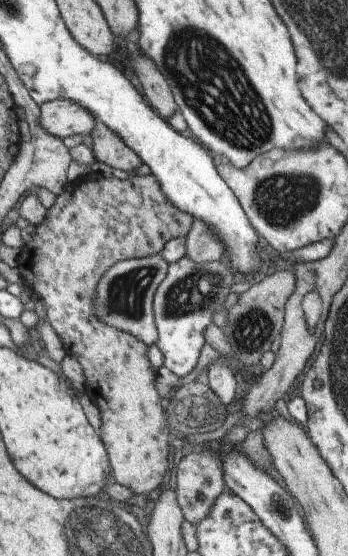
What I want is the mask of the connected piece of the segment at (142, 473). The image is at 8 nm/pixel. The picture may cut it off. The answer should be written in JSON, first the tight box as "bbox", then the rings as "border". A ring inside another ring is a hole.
{"bbox":[18,173,195,503],"border":[[[97,173],[92,174],[88,178],[82,178],[76,186],[64,188],[64,192],[60,192],[55,204],[47,209],[48,211],[44,222],[39,226],[36,226],[32,242],[30,242],[28,246],[24,246],[18,250],[20,253],[20,256],[18,256],[18,268],[20,269],[24,284],[31,290],[33,296],[44,302],[44,306],[46,306],[46,310],[48,311],[48,321],[52,328],[54,328],[56,334],[58,334],[58,337],[62,340],[65,351],[69,355],[75,356],[84,370],[84,375],[87,380],[85,384],[86,393],[94,400],[95,405],[100,410],[102,425],[98,433],[101,436],[104,448],[107,449],[109,455],[111,474],[113,475],[112,482],[126,486],[126,488],[136,494],[136,500],[139,500],[141,503],[147,503],[147,495],[150,494],[152,490],[158,488],[163,481],[167,481],[168,446],[172,439],[172,430],[168,425],[164,408],[162,408],[163,400],[159,396],[158,390],[156,390],[157,370],[152,367],[152,364],[148,360],[148,345],[124,330],[118,330],[118,328],[114,328],[114,326],[104,324],[102,320],[98,320],[98,318],[94,316],[94,296],[96,296],[96,286],[98,286],[100,278],[106,274],[106,270],[108,270],[110,266],[116,264],[116,262],[121,262],[122,260],[150,257],[160,253],[170,240],[188,235],[195,220],[192,220],[192,216],[180,212],[180,210],[174,208],[174,206],[170,204],[170,200],[160,192],[160,184],[156,182],[154,176],[131,175],[128,176],[127,179],[128,180],[120,180],[120,178],[115,177],[106,178],[100,173]]]}

